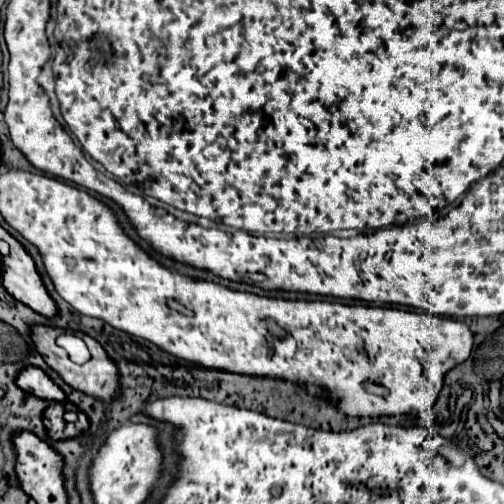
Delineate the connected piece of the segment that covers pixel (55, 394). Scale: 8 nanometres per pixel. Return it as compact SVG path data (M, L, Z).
M36 366L22 368L16 376L16 386L28 394L34 394L34 396L50 400L50 402L60 402L66 398L64 392Z

